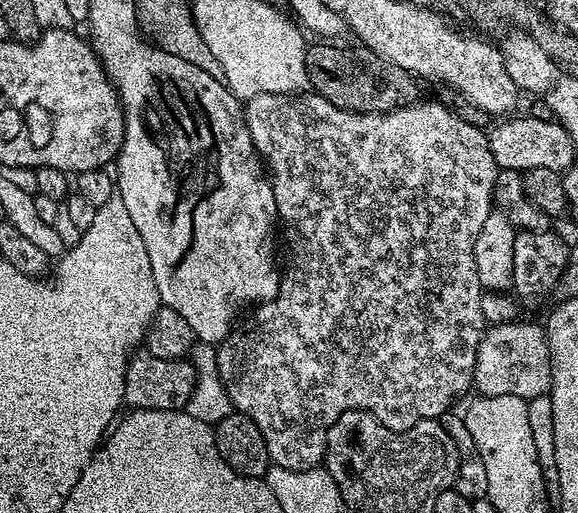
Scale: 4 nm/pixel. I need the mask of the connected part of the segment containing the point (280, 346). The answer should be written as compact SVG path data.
M258 92L250 100L244 101L243 107L245 110L247 130L251 130L251 138L253 139L254 146L257 148L257 154L261 157L267 169L269 179L273 181L277 219L280 227L285 227L285 240L289 243L289 257L286 258L285 264L283 260L281 285L277 291L277 297L274 300L268 300L265 304L254 307L252 309L253 317L250 320L242 319L234 327L233 331L227 334L227 338L216 345L217 369L219 370L219 378L231 398L234 409L242 412L247 418L251 418L251 422L255 422L255 426L259 426L259 430L265 439L270 461L276 467L286 468L287 470L299 470L300 472L313 468L317 470L322 467L325 458L325 443L327 442L329 428L345 412L350 412L351 410L370 412L383 426L387 426L396 432L406 432L408 428L415 426L419 422L423 422L424 420L437 420L444 416L446 412L454 407L453 403L465 391L470 391L473 388L473 371L475 370L477 347L481 341L482 331L487 324L485 315L483 314L483 306L481 305L483 289L479 282L479 274L475 274L475 238L479 238L479 230L483 230L483 222L487 222L487 218L493 208L493 183L495 182L499 169L495 158L491 154L488 135L482 129L476 128L471 122L459 118L452 110L446 108L440 102L434 102L434 104L418 102L416 104L409 104L406 108L396 108L390 112L352 112L351 110L343 110L339 106L327 102L327 98L316 94L290 94L284 96L283 94L263 94L262 92Z

